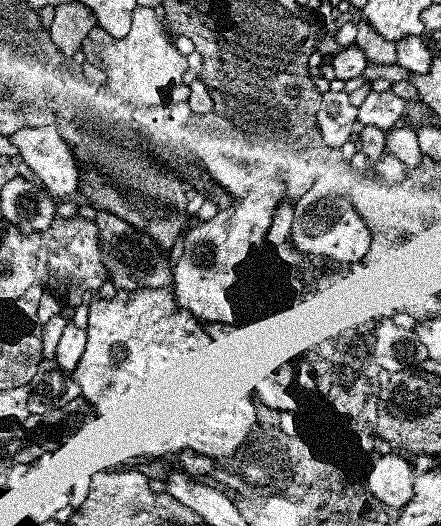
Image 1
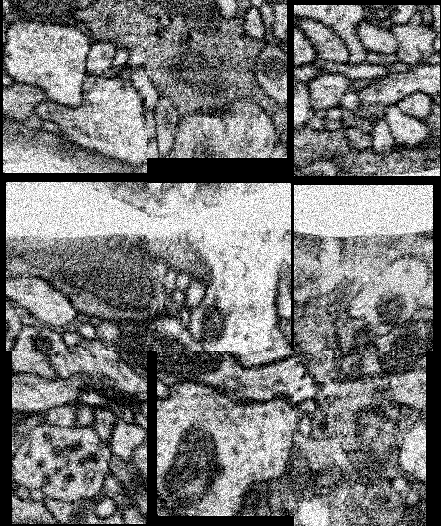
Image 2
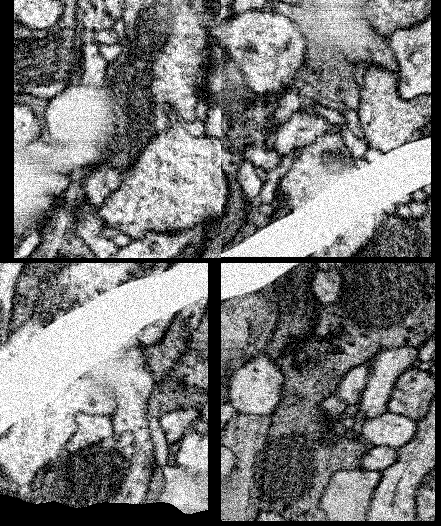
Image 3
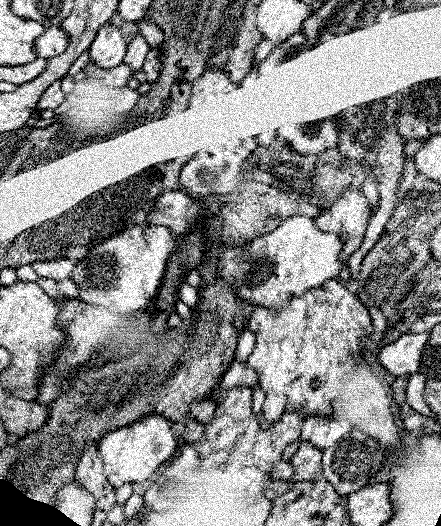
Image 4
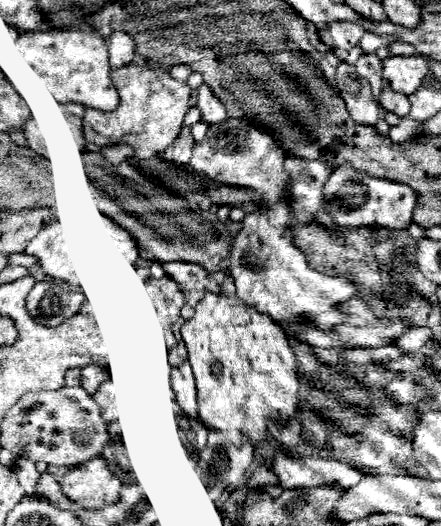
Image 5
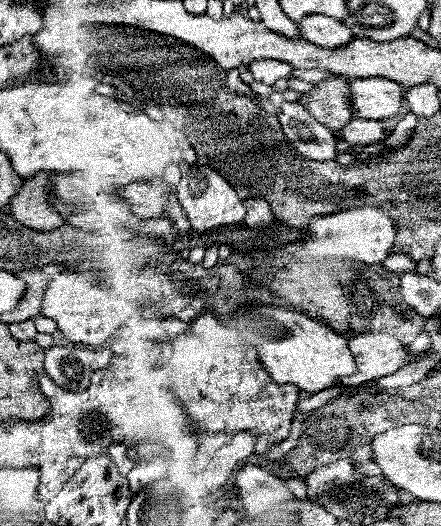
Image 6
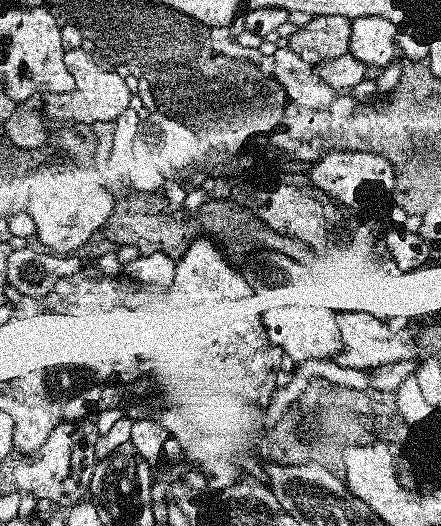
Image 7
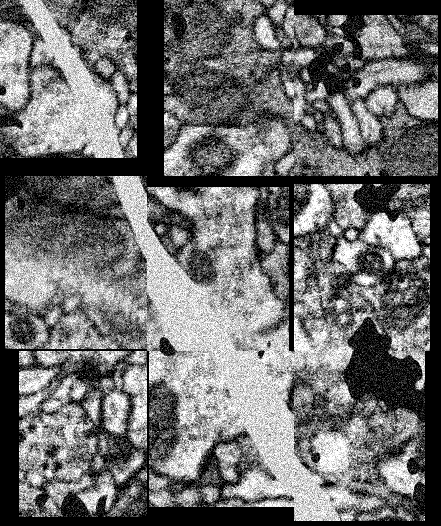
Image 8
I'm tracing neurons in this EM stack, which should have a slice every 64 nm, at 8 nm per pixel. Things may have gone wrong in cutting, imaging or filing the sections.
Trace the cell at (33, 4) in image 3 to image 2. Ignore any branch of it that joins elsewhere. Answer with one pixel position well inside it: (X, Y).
(80, 516)

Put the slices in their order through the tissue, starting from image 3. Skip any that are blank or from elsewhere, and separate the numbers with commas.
3, 7, 6, 4, 5, 1, 8, 2

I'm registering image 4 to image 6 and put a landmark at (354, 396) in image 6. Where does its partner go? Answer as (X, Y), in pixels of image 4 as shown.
(374, 247)

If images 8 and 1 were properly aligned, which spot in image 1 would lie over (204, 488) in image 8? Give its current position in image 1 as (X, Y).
(154, 481)

